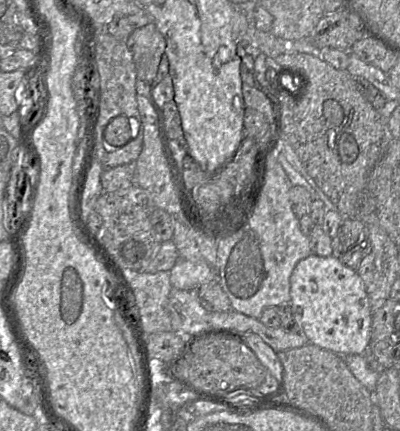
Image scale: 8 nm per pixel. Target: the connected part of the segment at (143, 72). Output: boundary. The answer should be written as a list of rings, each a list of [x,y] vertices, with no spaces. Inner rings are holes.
[[[149,23],[134,29],[126,40],[126,45],[133,54],[136,79],[153,83],[166,48],[164,36],[154,23]]]

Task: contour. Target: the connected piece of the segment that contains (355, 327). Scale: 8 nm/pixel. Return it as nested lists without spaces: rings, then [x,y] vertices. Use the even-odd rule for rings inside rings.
[[[312,253],[297,263],[290,276],[290,303],[309,343],[337,355],[367,353],[371,338],[372,310],[365,285],[356,270],[347,267],[333,255],[321,257]]]

